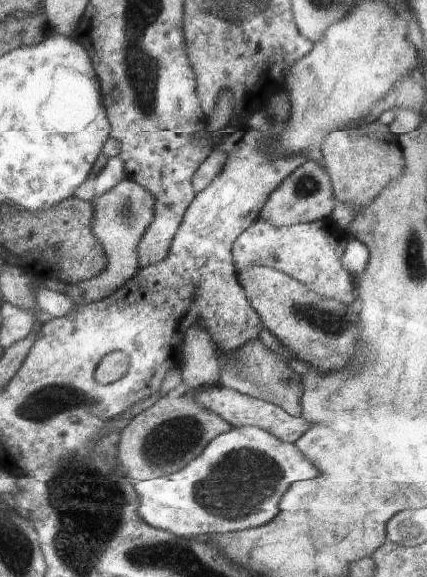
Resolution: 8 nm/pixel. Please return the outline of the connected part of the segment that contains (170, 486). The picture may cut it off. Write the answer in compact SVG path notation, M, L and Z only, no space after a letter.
M240 426L231 427L227 433L214 438L204 452L190 464L185 464L182 470L155 479L135 480L133 485L140 498L138 514L143 521L151 527L179 537L204 539L210 535L258 528L272 522L280 512L278 503L290 485L298 481L312 480L316 476L316 466L294 443L284 442L255 426Z

